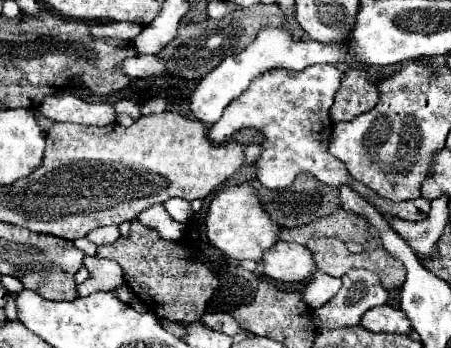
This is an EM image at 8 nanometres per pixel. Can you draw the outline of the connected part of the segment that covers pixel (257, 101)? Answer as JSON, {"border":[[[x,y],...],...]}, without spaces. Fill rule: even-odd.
{"border":[[[313,64],[301,72],[273,68],[257,76],[249,88],[227,106],[223,116],[208,129],[209,140],[221,144],[241,128],[259,130],[265,136],[265,144],[259,156],[257,180],[269,190],[289,186],[301,172],[329,186],[347,184],[347,168],[327,150],[331,136],[329,108],[341,86],[341,78],[343,72],[333,64]]]}

